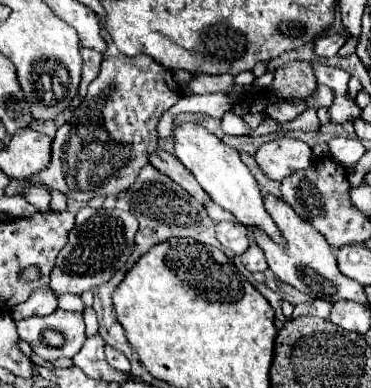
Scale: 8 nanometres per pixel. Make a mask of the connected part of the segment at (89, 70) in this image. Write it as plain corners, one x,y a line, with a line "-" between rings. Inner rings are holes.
84,49
82,57
84,57
84,71
82,71
82,83
80,83
80,97
86,95
86,87
100,73
102,53
96,53
94,49

